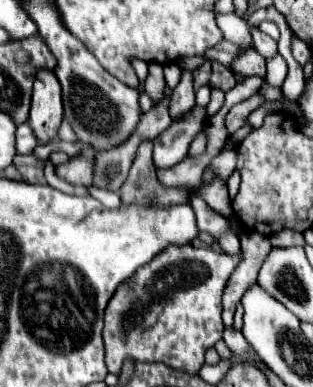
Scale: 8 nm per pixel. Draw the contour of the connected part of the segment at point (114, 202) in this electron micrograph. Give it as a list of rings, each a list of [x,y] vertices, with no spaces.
[[[90,186],[90,196],[100,200],[106,208],[114,208],[114,210],[120,208],[120,196],[114,194],[114,192],[106,192],[106,190],[98,190],[98,188]]]

